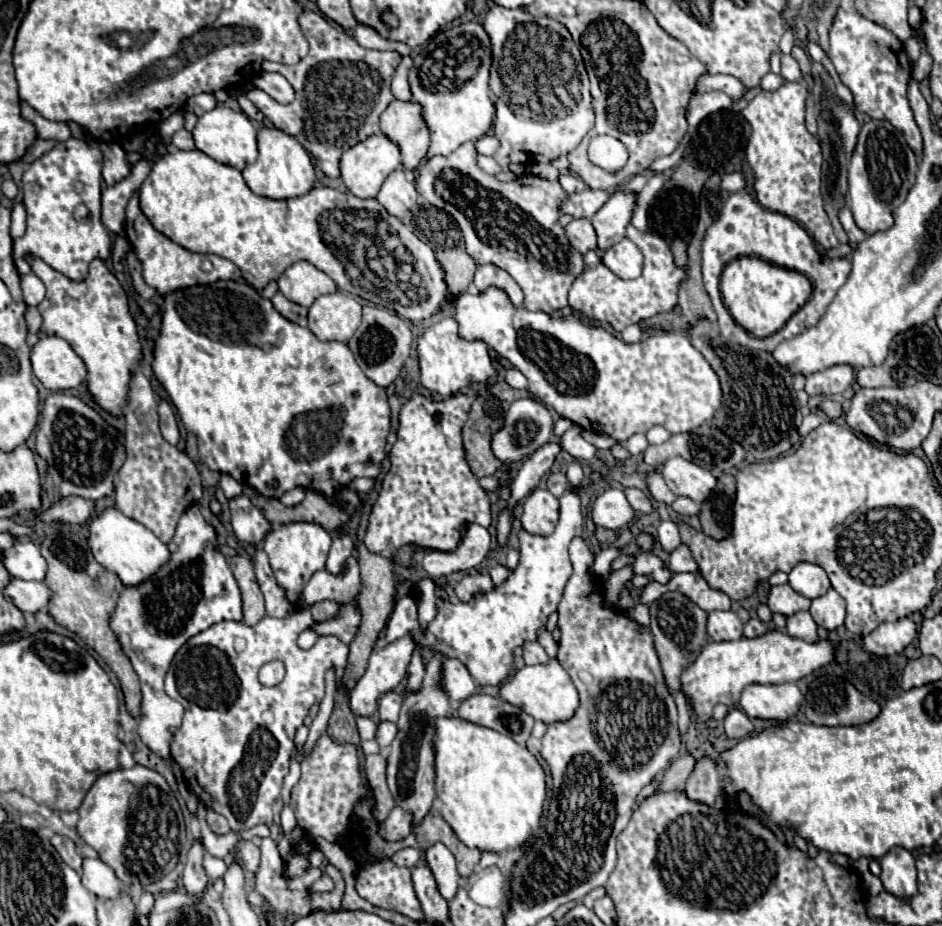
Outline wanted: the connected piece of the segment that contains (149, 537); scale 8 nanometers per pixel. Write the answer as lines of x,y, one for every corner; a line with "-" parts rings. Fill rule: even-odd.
110,506
104,508
94,520
90,520
90,538
88,538
90,550
98,564
102,564
106,570
116,572
124,586
140,584
142,580
150,578
168,558
168,546
158,540
148,528
140,526
136,520
124,516
118,508

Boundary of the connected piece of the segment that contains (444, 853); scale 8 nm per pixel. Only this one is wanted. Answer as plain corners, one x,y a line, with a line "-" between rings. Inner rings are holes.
434,844
430,850
426,850
426,864
434,872
440,894
446,900
452,900
458,890
458,880
460,880
452,852
444,844

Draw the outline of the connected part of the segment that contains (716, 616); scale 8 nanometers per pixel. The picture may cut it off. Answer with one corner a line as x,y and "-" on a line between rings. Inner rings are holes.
714,610
706,620
706,634
712,640
738,640
742,638
742,628
744,624
732,610

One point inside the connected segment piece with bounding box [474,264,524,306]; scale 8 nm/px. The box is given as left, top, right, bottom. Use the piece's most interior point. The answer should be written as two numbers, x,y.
487,275

